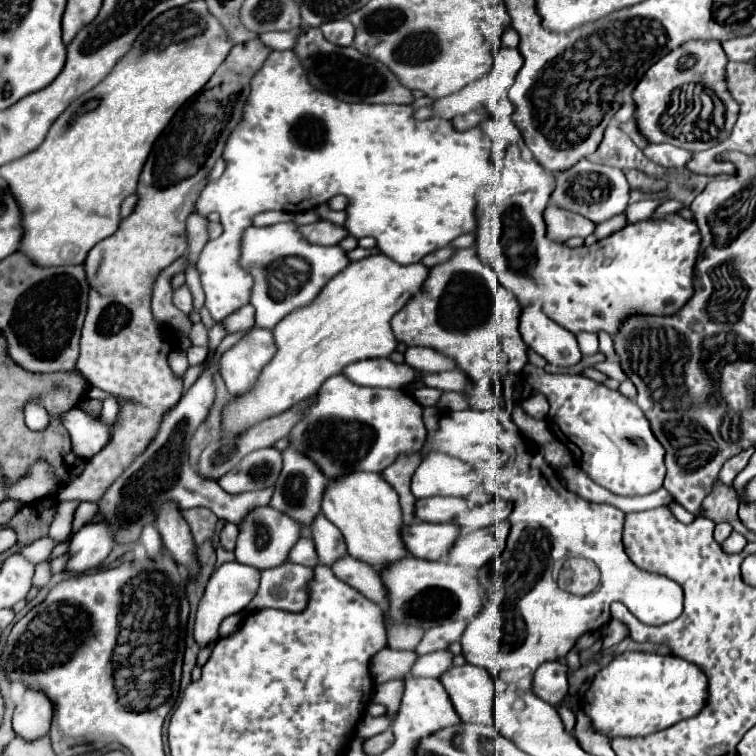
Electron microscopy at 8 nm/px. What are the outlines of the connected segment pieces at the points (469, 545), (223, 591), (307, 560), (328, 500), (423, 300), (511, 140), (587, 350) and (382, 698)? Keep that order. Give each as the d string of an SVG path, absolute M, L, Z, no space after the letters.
M508 520L464 534L452 546L448 556L444 556L444 560L450 564L464 566L464 568L482 568L490 558L494 558L496 554L504 550L508 534L510 534Z
M226 562L210 576L204 596L200 600L196 624L194 624L194 640L200 648L210 646L218 640L218 628L226 616L238 614L250 604L250 600L254 598L254 592L258 590L258 576L260 574L256 572L256 568L246 568L246 564L238 564L238 562Z
M302 538L296 542L296 546L290 552L290 560L302 566L310 566L314 568L318 564L318 556L314 552L314 542L310 538Z
M352 472L350 476L344 476L344 480L328 484L322 500L322 514L342 532L348 554L374 570L382 570L408 554L400 536L404 524L398 494L390 490L390 484L382 480L382 474Z
M464 248L456 250L456 254L448 262L438 264L430 270L422 292L392 318L392 332L396 340L404 342L406 346L428 346L442 352L444 356L454 360L456 368L466 372L470 378L488 376L496 382L502 382L504 386L514 386L522 382L522 370L528 364L528 350L518 332L518 318L520 308L514 296L510 296L510 292L506 292L506 288L496 282L494 272L486 268L482 260L478 260L474 248Z
M486 120L486 124L482 124L482 128L486 130L486 134L492 140L492 162L496 166L502 166L502 158L504 158L504 152L508 146L524 146L524 138L512 120L508 120L508 122Z
M581 332L577 335L577 342L583 355L593 355L599 346L598 335L589 332Z
M390 680L386 684L376 686L372 702L380 702L386 706L386 716L394 718L398 712L398 704L402 698L402 680Z

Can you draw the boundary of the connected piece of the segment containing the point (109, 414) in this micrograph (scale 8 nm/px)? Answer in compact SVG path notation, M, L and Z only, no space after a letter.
M106 398L104 400L104 408L102 408L102 418L108 422L108 424L114 424L118 416L118 402L114 398Z

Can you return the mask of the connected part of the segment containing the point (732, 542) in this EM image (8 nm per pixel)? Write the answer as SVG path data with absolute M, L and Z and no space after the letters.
M732 532L724 542L722 542L722 548L728 552L728 554L736 554L736 552L740 552L744 546L746 546L746 538L742 536L742 534L738 534L738 532Z

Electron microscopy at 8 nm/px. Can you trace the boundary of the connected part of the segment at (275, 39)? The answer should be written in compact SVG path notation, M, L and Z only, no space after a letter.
M290 30L290 32L266 32L260 36L260 40L270 46L272 50L290 50L296 46L296 38L298 38L300 30Z

